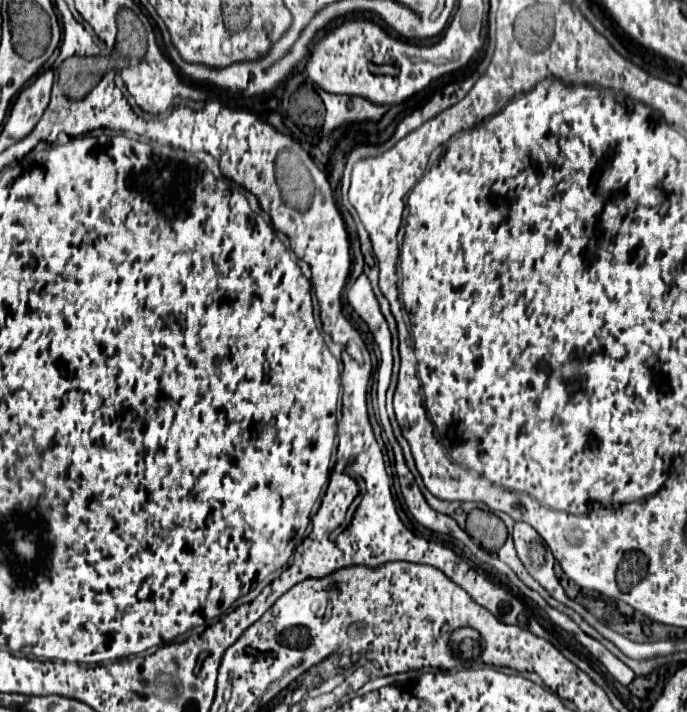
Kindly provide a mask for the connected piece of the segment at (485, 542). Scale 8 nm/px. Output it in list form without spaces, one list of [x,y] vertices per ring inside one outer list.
[[[472,510],[466,520],[466,532],[488,552],[496,552],[506,542],[506,524],[490,510]]]

